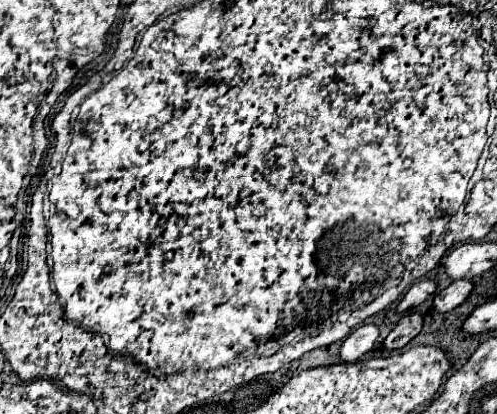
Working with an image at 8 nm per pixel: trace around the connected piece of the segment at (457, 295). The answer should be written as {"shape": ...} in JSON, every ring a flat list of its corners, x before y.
{"shape":[[459,279,459,281,453,281,447,289,443,289,441,293,435,295,435,301,433,301,433,309,439,311,439,313,445,313,445,311,451,311,455,307,459,307,461,303,467,301,469,293,473,291,473,281,469,279]]}

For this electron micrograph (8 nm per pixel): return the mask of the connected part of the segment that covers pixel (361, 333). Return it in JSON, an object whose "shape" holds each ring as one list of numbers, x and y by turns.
{"shape":[[373,323,361,325,357,329,353,329,347,339,343,341,341,347,341,359,347,363,357,361,359,357,363,357,367,351,371,351,375,347,375,341,379,337,379,327]]}

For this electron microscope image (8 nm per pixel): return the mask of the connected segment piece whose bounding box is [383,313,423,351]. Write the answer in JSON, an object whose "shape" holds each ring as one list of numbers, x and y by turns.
{"shape":[[411,313,399,319,399,323,395,325,395,329,387,335,385,339,385,349,387,351,395,351,395,349,403,349,415,335,419,335,423,327,423,317,419,313]]}

